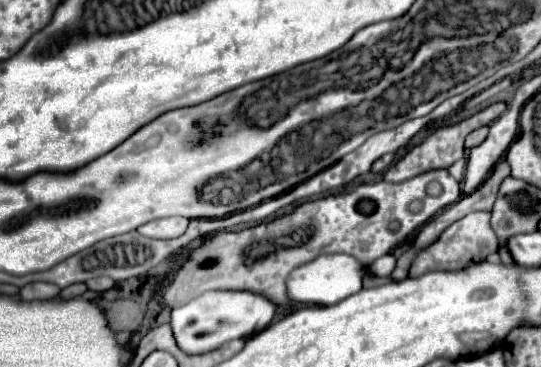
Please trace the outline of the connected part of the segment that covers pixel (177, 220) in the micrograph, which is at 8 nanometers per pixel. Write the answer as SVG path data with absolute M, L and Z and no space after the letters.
M170 216L170 218L160 218L154 222L148 222L148 224L140 226L138 232L148 238L178 238L188 228L188 222L190 222L188 218Z

